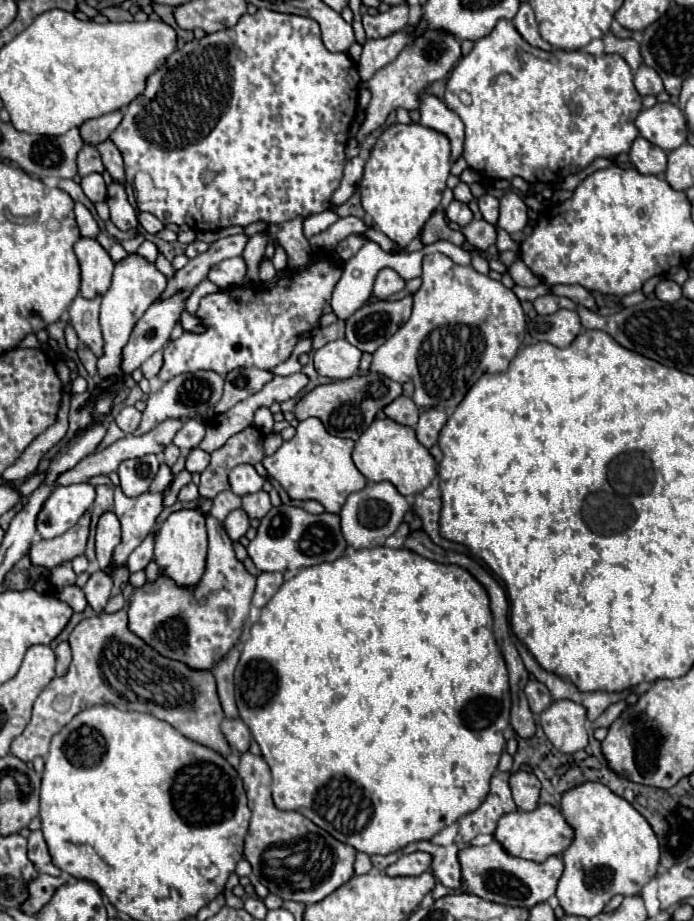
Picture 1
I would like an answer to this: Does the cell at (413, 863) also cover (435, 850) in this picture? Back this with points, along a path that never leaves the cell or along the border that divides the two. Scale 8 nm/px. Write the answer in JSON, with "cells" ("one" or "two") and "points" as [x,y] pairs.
{"cells":"two","points":[[401,853],[409,854],[410,852],[415,851],[424,851],[430,853],[433,856],[433,864],[431,870]]}

